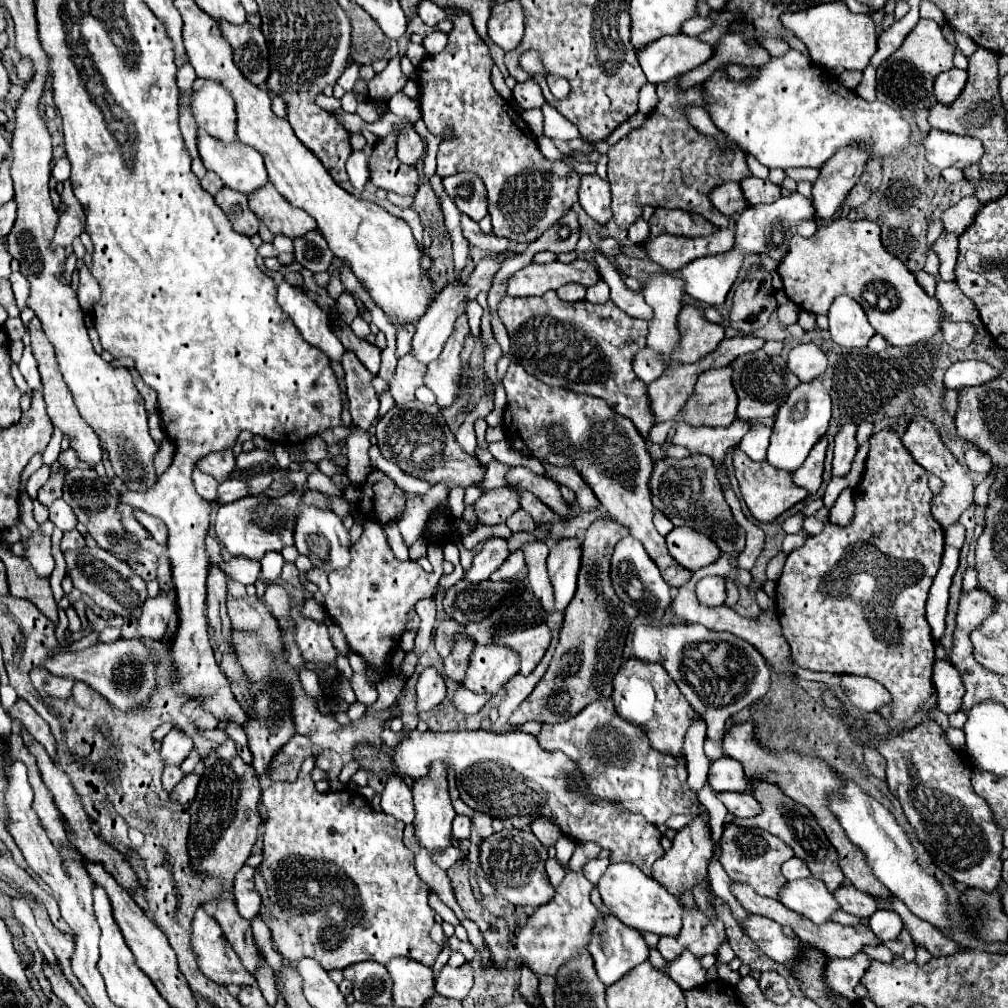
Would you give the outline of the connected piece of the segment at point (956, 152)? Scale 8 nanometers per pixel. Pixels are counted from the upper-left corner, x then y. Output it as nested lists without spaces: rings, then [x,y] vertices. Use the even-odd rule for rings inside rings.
[[[931,129],[929,135],[923,141],[925,147],[925,159],[939,167],[957,167],[965,169],[969,165],[977,165],[981,155],[985,155],[983,143],[973,137],[943,133],[937,129]]]

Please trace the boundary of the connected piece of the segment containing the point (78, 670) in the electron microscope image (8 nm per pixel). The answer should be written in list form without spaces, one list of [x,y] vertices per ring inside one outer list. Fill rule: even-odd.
[[[117,639],[115,643],[99,641],[95,647],[75,653],[59,653],[43,661],[41,667],[53,675],[83,681],[99,691],[115,709],[131,711],[135,707],[145,707],[149,703],[149,695],[153,695],[157,689],[157,663],[157,657],[141,639]]]

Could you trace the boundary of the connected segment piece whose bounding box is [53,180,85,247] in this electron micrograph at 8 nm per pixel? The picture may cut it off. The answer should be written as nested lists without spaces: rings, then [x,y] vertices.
[[[69,180],[63,183],[61,201],[65,205],[65,211],[59,213],[59,221],[57,221],[57,227],[55,227],[53,245],[69,247],[71,241],[85,231],[85,211],[81,207],[81,203],[75,199]]]

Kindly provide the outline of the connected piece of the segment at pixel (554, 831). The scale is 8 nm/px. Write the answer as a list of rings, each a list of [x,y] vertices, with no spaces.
[[[535,819],[529,829],[533,831],[533,835],[535,835],[545,847],[555,845],[555,841],[561,837],[559,827],[557,827],[551,819]]]

